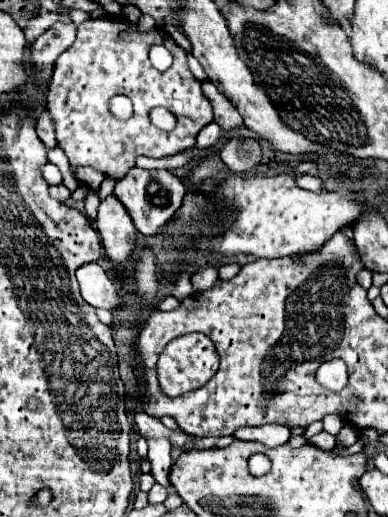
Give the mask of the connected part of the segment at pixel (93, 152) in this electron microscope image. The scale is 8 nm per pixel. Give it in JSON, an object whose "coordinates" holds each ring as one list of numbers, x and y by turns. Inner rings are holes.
{"coordinates":[[102,16,98,20,86,20,78,26,74,44,68,50,64,50,54,64,50,90,48,90,48,110,56,124,58,146,66,152,70,164,72,166,92,166,104,174,114,176,116,180,122,178,136,164,136,156,140,154,150,156,150,158,162,158,162,156,178,154,178,152,192,148,196,144,196,134,200,132,200,128,212,122,210,102,202,94,200,82,188,70,186,52,162,28,154,28,146,34,138,34,134,26,126,22,122,16],[152,44,168,46,168,50,172,52,174,64,166,72,158,72,150,64,148,46],[116,94,126,94,134,104,134,116,126,122,120,122,110,114,108,100,110,96,116,96],[154,106,164,106,178,116,176,130,164,132,152,126,148,114]]}

